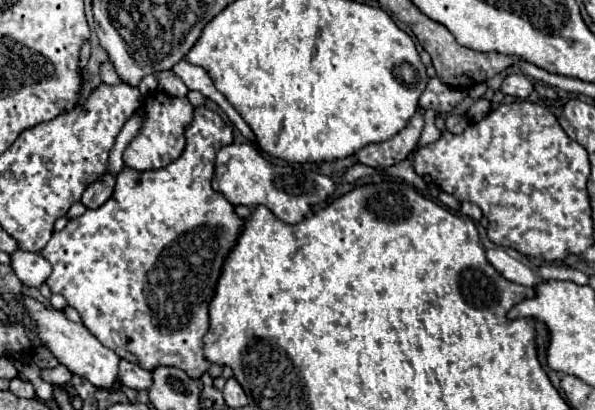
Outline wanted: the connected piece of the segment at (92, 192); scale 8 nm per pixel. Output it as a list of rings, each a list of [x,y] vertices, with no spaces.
[[[103,173],[97,181],[93,181],[81,195],[81,203],[89,209],[97,209],[101,207],[113,193],[115,187],[115,175],[113,173]]]

